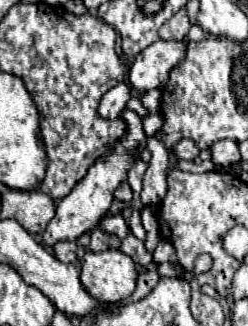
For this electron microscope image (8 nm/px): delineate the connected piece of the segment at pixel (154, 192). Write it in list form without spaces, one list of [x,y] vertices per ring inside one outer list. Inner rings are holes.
[[[150,137],[146,145],[152,153],[150,167],[144,175],[142,203],[146,207],[158,207],[162,197],[166,195],[166,175],[168,175],[168,149],[158,141],[158,137]]]

